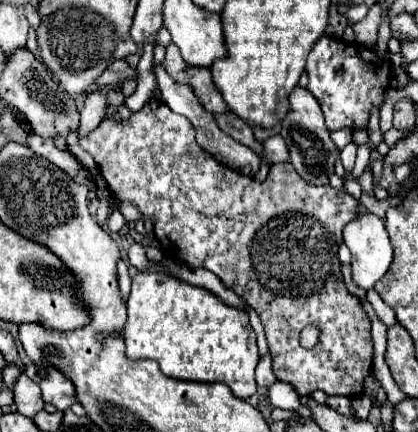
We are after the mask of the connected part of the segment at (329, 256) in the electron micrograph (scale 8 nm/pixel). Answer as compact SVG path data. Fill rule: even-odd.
M150 99L140 111L130 113L130 117L126 121L120 119L102 119L102 123L90 131L84 139L80 139L80 145L84 151L88 151L98 167L100 173L104 177L104 181L108 183L110 191L114 193L114 197L118 201L124 203L136 203L138 209L154 223L154 235L156 241L164 253L164 257L170 259L178 259L184 261L190 269L208 269L212 271L230 291L234 291L240 299L244 299L260 317L264 331L266 331L266 341L268 341L268 349L270 349L270 357L272 357L272 369L278 377L278 381L290 383L298 395L306 395L312 393L316 389L322 389L328 395L344 395L344 397L356 397L364 393L364 379L370 375L372 371L372 339L370 339L370 319L366 315L366 311L362 309L362 303L358 301L358 297L354 297L342 279L340 273L340 261L338 261L338 247L342 245L342 229L348 221L352 221L356 217L356 213L362 209L358 199L354 199L350 193L346 193L344 189L334 189L330 183L328 185L308 185L294 169L290 163L280 163L280 165L272 165L270 173L266 177L266 181L256 181L252 177L244 177L240 173L236 173L234 169L228 169L226 165L218 163L210 153L206 153L204 149L200 149L194 141L194 127L190 125L190 121L186 121L186 117L180 117L176 113L172 113L172 109L168 109L168 105L164 105L158 99ZM306 325L320 325L322 327L322 335L320 341L314 349L304 349L298 343L300 331Z

